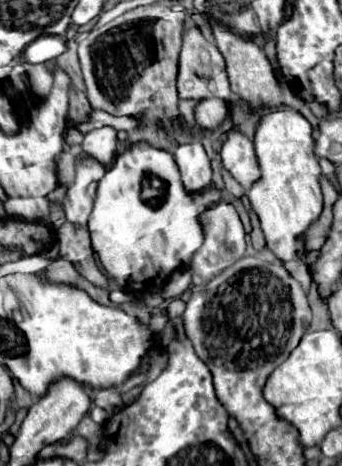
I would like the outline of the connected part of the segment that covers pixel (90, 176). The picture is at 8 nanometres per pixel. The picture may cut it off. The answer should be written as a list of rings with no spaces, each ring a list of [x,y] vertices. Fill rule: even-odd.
[[[81,153],[77,157],[77,179],[67,189],[63,211],[67,221],[77,225],[87,225],[87,217],[93,209],[93,199],[97,191],[97,181],[105,175],[105,167],[99,161],[93,161],[87,153]]]

